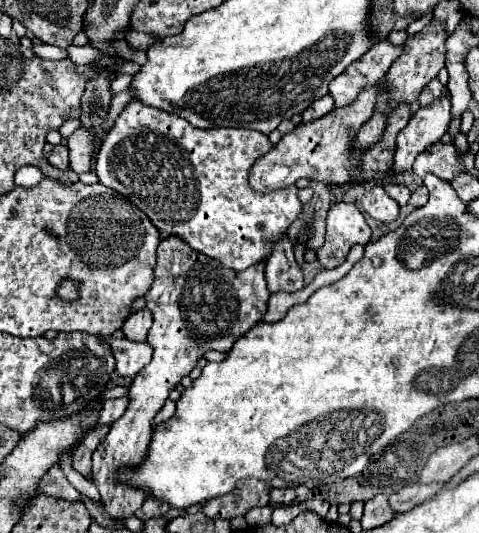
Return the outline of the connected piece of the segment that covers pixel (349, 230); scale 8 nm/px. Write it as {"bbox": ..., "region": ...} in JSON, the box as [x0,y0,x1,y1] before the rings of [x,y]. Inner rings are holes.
{"bbox":[316,202,370,268],"region":[[[340,202],[328,210],[326,238],[316,250],[316,258],[324,268],[336,268],[348,256],[352,244],[370,242],[370,226],[354,204]]]}

